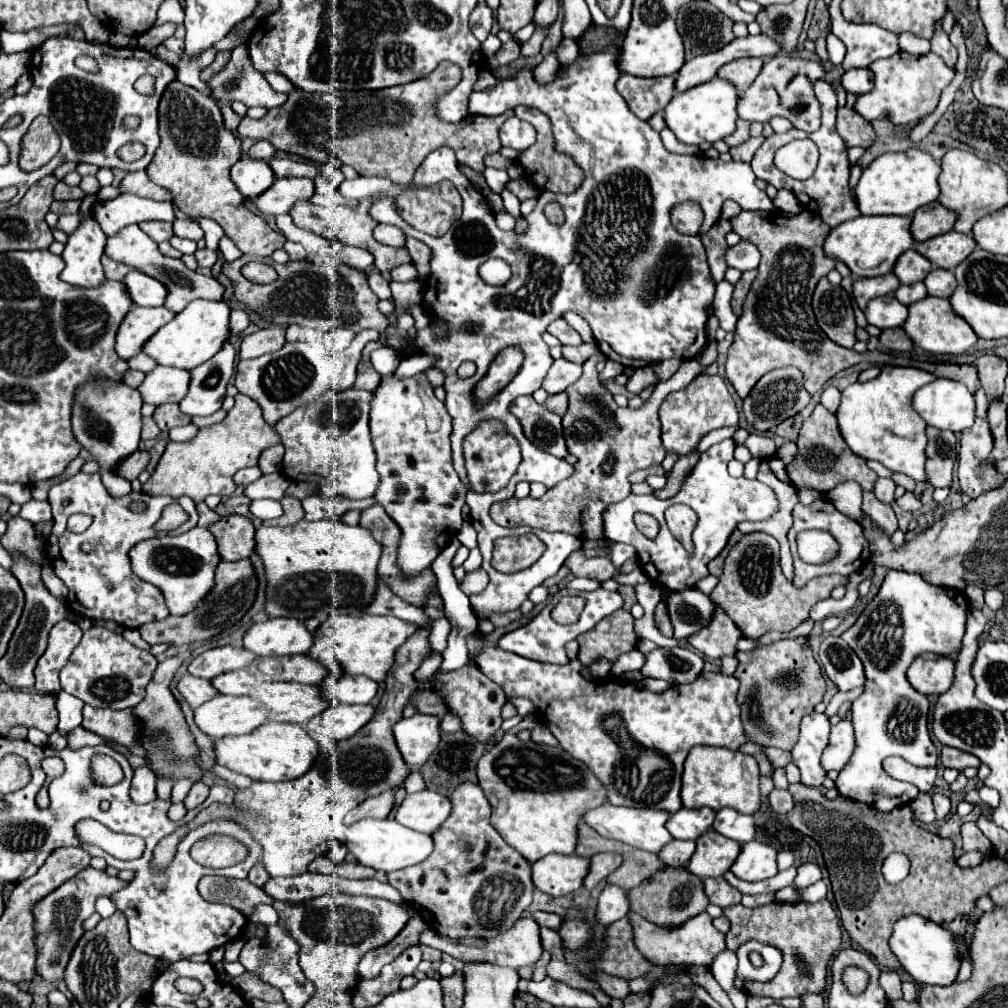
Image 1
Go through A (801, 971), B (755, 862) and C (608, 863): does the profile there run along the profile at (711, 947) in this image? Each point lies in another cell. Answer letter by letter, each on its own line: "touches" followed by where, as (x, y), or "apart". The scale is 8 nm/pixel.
A: touches (724, 941)
B: apart
C: apart

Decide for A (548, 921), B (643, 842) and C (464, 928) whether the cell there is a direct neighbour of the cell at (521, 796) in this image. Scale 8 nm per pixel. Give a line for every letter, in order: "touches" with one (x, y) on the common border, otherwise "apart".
A: apart
B: touches (592, 808)
C: touches (497, 830)

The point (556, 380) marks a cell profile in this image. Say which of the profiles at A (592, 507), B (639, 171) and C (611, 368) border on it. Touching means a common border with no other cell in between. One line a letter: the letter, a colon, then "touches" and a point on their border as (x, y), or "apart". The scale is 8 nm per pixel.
A: touches (576, 380)
B: touches (546, 372)
C: apart

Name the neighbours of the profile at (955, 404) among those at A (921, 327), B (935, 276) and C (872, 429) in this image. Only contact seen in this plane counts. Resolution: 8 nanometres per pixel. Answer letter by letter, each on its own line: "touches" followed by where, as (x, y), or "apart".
A: apart
B: apart
C: touches (913, 407)

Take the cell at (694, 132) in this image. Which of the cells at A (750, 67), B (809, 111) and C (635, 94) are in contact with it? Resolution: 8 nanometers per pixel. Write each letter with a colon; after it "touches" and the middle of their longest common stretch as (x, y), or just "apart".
A: touches (729, 81)
B: touches (736, 106)
C: touches (668, 102)

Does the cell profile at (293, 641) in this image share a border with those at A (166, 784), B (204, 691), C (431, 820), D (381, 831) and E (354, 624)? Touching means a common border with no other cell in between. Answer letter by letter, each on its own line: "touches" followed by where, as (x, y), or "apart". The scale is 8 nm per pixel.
A: apart
B: apart
C: apart
D: apart
E: touches (311, 645)

